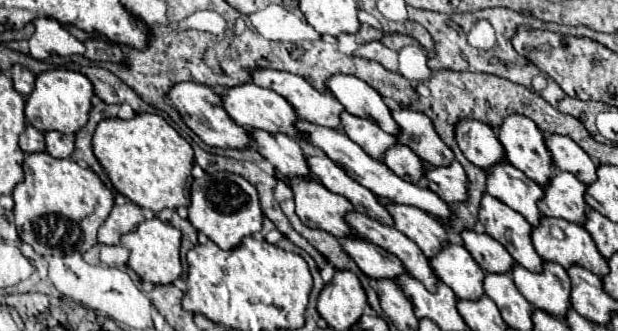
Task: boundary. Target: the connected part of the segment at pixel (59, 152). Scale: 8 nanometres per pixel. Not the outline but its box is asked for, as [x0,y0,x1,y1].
[44,131,74,159]

